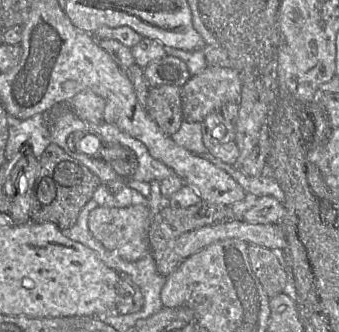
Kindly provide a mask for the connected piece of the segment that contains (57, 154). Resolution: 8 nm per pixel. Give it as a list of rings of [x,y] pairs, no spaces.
[[[52,142],[44,150],[38,163],[38,173],[31,194],[29,221],[51,222],[60,230],[71,228],[76,223],[83,207],[92,199],[101,181],[80,161]]]

